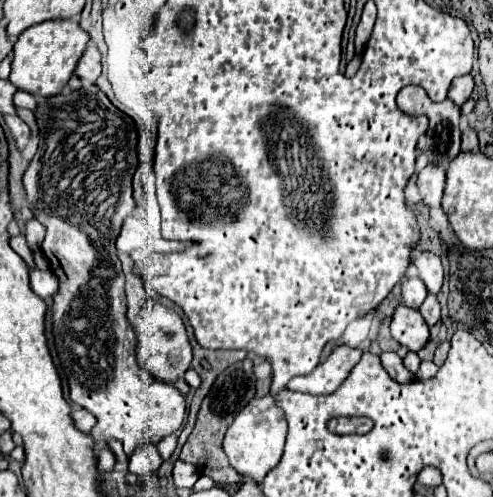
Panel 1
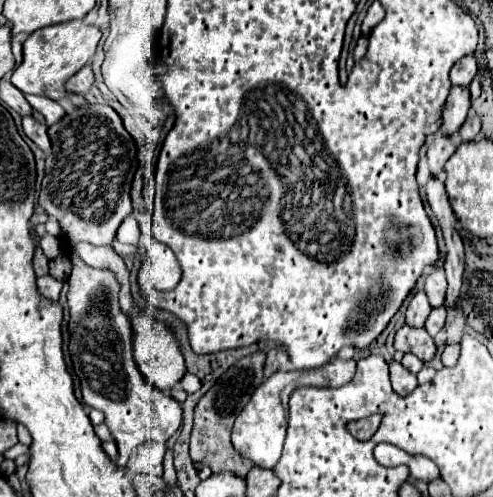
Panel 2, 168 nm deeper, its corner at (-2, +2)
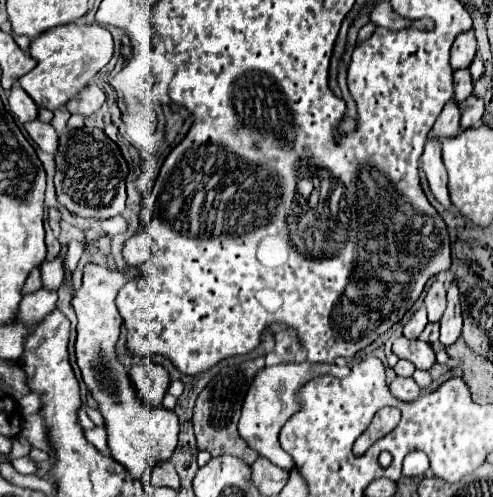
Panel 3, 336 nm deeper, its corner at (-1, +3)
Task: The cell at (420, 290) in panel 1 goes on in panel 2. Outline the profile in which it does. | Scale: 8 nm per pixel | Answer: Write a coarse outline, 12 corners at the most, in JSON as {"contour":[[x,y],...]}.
{"contour":[[416,291],[406,311],[406,323],[424,327],[430,303],[424,291]]}

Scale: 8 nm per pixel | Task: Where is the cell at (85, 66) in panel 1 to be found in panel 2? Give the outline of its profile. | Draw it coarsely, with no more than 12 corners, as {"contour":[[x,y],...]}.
{"contour":[[88,63],[72,79],[66,89],[86,93],[94,85],[94,71]]}

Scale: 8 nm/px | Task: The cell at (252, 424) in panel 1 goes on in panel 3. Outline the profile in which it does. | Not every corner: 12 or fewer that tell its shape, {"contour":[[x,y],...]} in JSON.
{"contour":[[275,364],[255,374],[243,398],[239,436],[291,470],[279,430],[299,412],[297,390],[349,368]]}

